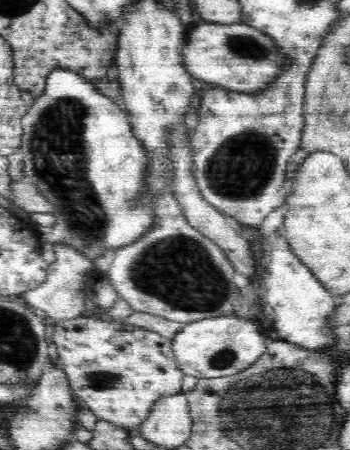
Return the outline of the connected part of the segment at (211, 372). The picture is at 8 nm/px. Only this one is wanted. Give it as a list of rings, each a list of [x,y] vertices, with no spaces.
[[[234,314],[189,322],[172,340],[174,358],[185,375],[199,379],[221,378],[237,374],[255,364],[265,354],[266,335],[259,322]]]

